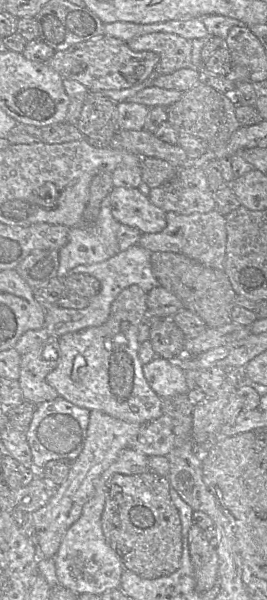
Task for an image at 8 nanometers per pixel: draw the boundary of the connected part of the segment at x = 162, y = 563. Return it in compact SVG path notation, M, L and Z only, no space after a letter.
M152 471L141 474L114 474L102 513L102 530L106 542L119 557L123 569L141 578L169 576L179 569L182 556L180 515L169 494L167 477Z

